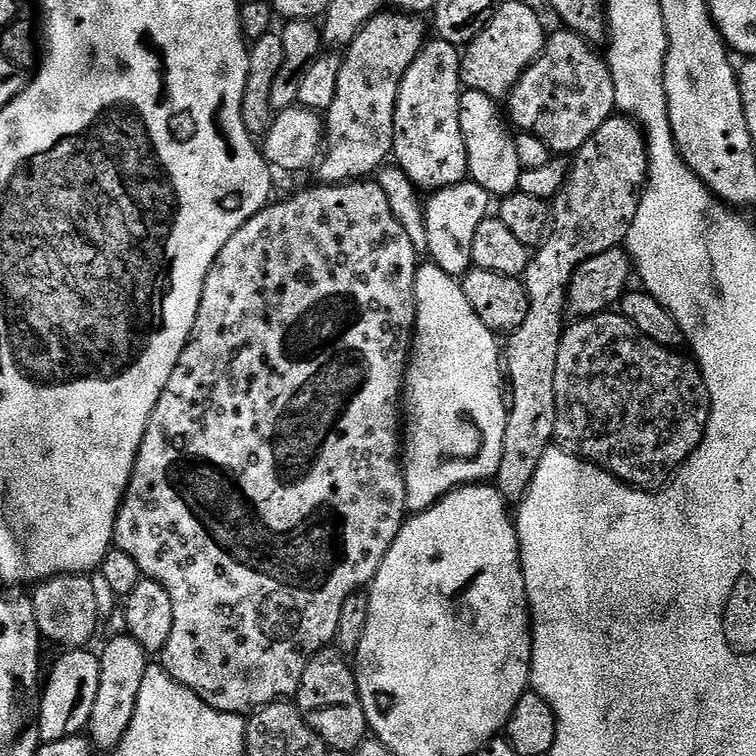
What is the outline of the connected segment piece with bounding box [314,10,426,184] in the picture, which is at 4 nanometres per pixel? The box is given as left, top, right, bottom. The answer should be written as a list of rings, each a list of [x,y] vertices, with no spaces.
[[[385,10],[377,14],[374,18],[370,18],[370,22],[366,22],[366,26],[362,26],[362,30],[354,38],[354,42],[349,44],[343,53],[344,61],[342,62],[342,70],[338,74],[338,94],[334,94],[334,102],[326,113],[326,147],[322,152],[322,159],[315,165],[316,180],[321,184],[350,184],[353,180],[362,180],[373,175],[375,168],[380,168],[384,164],[384,159],[392,156],[392,143],[394,142],[394,110],[398,102],[398,90],[402,78],[406,74],[406,70],[410,70],[410,64],[418,58],[420,51],[424,49],[426,43],[426,35],[424,36],[424,24],[419,15],[402,12],[399,10]]]

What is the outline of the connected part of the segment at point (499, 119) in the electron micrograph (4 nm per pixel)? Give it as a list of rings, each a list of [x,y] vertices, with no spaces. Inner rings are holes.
[[[481,92],[460,93],[460,121],[468,155],[468,174],[471,183],[482,186],[489,197],[511,196],[520,187],[521,166],[518,162],[516,136],[495,99]]]

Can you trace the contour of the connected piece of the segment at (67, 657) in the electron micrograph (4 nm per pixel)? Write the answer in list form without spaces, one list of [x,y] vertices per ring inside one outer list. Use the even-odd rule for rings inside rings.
[[[68,650],[56,660],[52,669],[47,669],[46,679],[38,701],[38,723],[40,739],[43,742],[58,742],[58,738],[81,735],[87,729],[88,719],[94,710],[94,698],[98,698],[98,678],[100,677],[100,658],[92,650]]]

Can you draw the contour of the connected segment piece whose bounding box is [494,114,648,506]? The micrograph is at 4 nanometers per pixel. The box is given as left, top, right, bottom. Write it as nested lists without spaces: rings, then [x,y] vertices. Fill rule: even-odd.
[[[613,114],[575,153],[566,182],[551,201],[550,227],[539,247],[529,255],[522,277],[528,295],[526,318],[507,337],[508,348],[506,344],[510,403],[506,434],[502,434],[502,463],[494,486],[509,505],[519,505],[523,500],[538,472],[542,454],[553,447],[556,438],[554,366],[558,366],[558,346],[566,327],[568,287],[574,270],[586,258],[619,248],[627,241],[647,182],[648,142],[644,129],[630,116]]]

